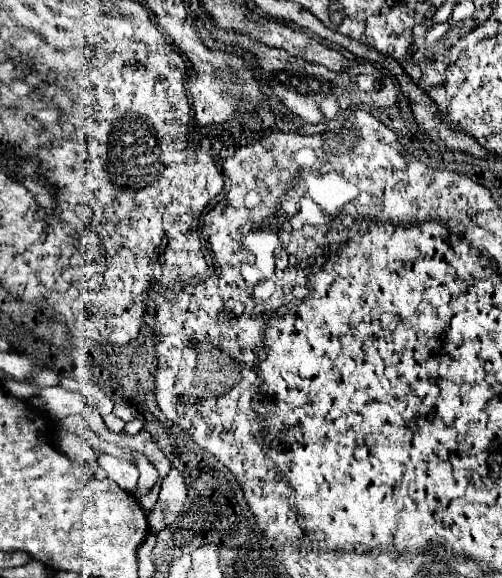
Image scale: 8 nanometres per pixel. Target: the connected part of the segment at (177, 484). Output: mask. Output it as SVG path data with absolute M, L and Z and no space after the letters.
M171 468L169 474L161 480L161 492L159 492L159 502L163 504L167 524L171 524L179 516L181 502L185 500L187 500L185 478L177 468Z

